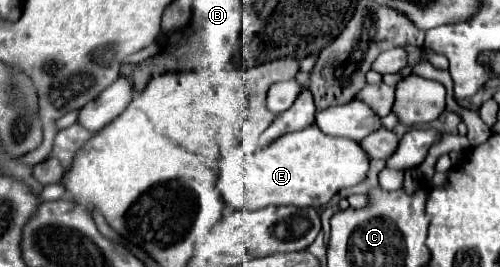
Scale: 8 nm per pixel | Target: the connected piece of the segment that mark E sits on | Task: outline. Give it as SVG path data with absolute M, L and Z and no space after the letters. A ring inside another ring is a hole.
M317 124L305 130L277 138L271 146L249 150L241 160L241 184L245 202L243 208L259 210L265 206L325 206L339 190L351 188L367 178L369 156L359 142L349 138L333 138L323 134Z

